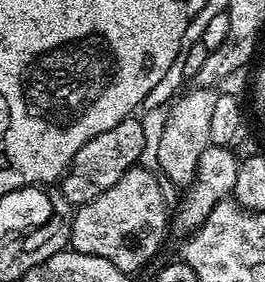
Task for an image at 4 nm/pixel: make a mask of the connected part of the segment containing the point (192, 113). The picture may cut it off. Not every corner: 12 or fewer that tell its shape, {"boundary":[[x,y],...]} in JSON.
{"boundary":[[193,86],[168,111],[156,163],[187,188],[210,144],[218,91]]}

